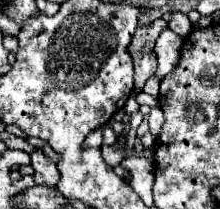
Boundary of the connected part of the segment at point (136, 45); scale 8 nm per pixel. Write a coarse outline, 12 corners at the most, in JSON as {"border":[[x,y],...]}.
{"border":[[164,19],[138,27],[128,45],[134,85],[142,91],[156,73],[154,41],[168,27]]}

